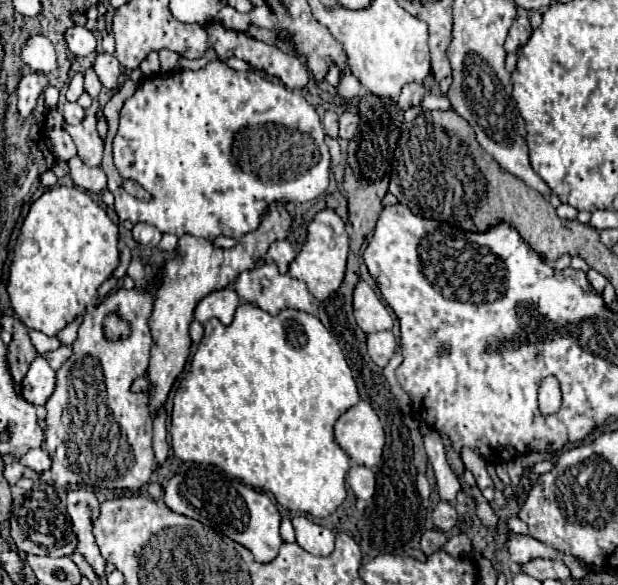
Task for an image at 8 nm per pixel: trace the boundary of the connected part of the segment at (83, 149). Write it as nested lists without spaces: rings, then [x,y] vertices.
[[[62,115],[55,118],[55,124],[61,124],[70,137],[74,139],[76,147],[78,147],[78,157],[90,165],[90,167],[100,167],[102,163],[102,153],[104,153],[104,141],[96,131],[96,117],[94,115],[86,115],[86,119],[80,125],[67,124]]]

